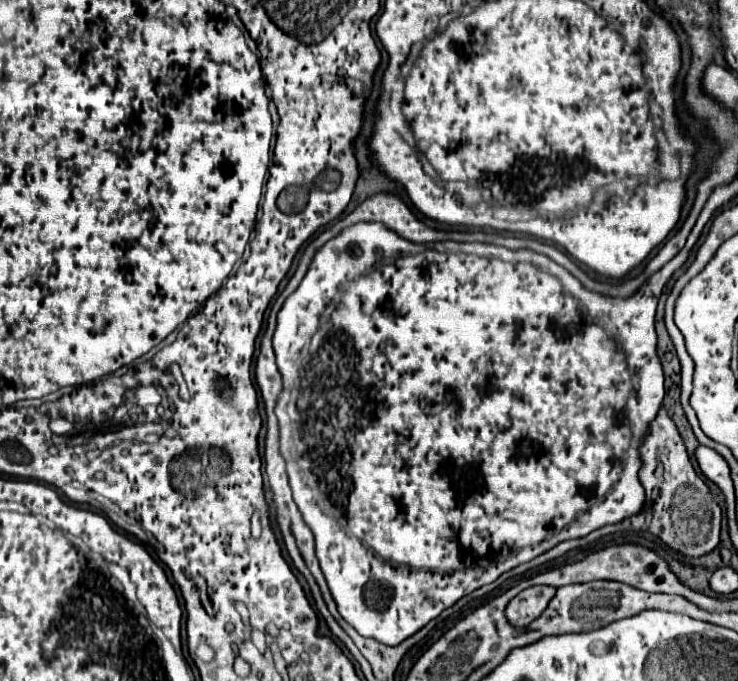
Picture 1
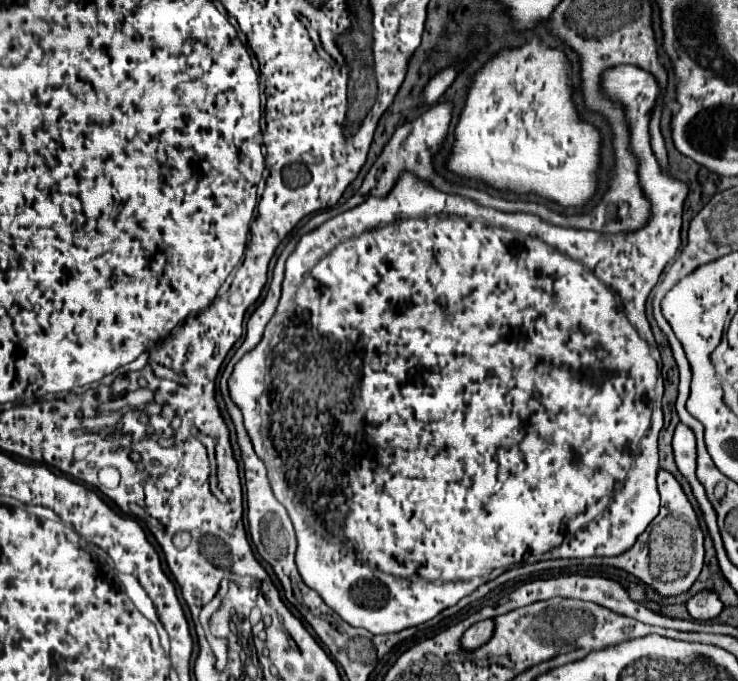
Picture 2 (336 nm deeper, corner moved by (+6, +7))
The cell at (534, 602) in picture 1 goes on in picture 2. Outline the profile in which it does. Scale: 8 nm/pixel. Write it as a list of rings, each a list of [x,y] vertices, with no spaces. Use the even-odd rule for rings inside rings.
[[[483,620],[479,624],[473,624],[469,630],[465,630],[465,634],[461,636],[461,646],[465,652],[471,652],[479,646],[483,646],[493,632],[493,620]]]

